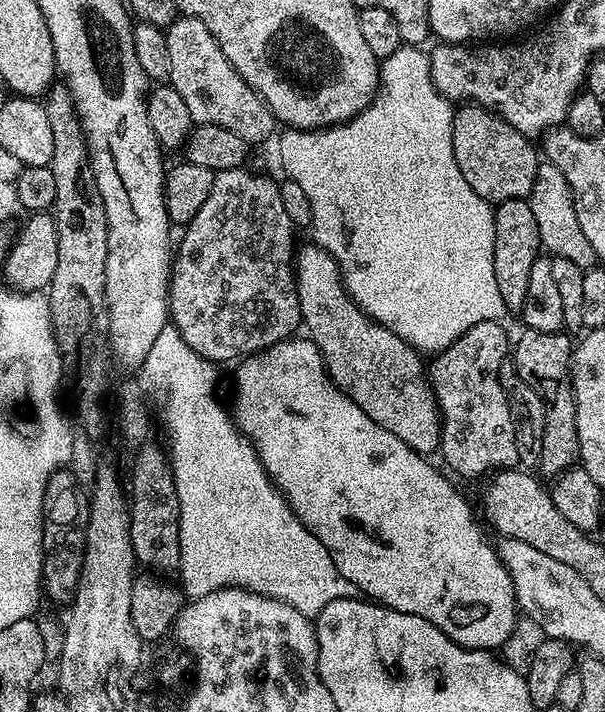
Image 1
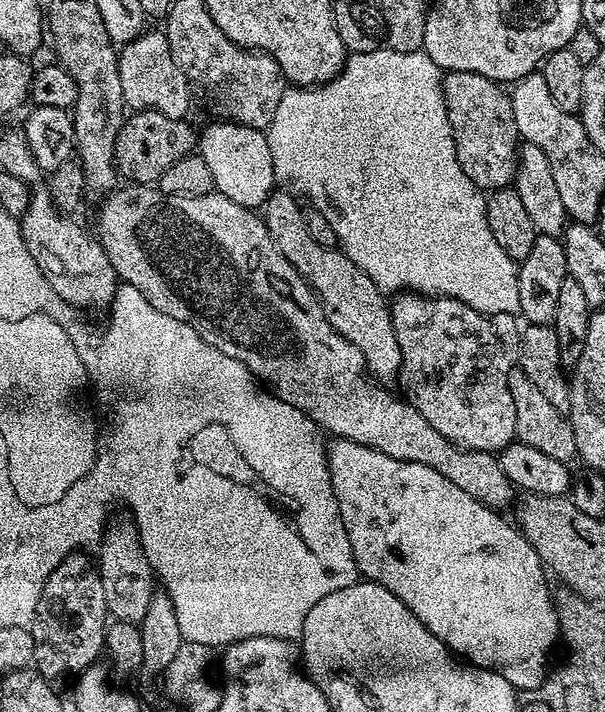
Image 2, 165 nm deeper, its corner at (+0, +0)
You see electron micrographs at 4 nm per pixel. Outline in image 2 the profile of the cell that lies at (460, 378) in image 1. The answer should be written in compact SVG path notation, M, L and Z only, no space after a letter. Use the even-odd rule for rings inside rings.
M419 294L397 295L391 301L390 311L402 354L398 384L404 387L403 395L415 404L422 418L426 418L442 438L459 448L498 454L507 444L513 443L516 440L516 419L508 371L517 367L520 359L522 328L516 325L517 317L505 312L487 316L449 296Z

